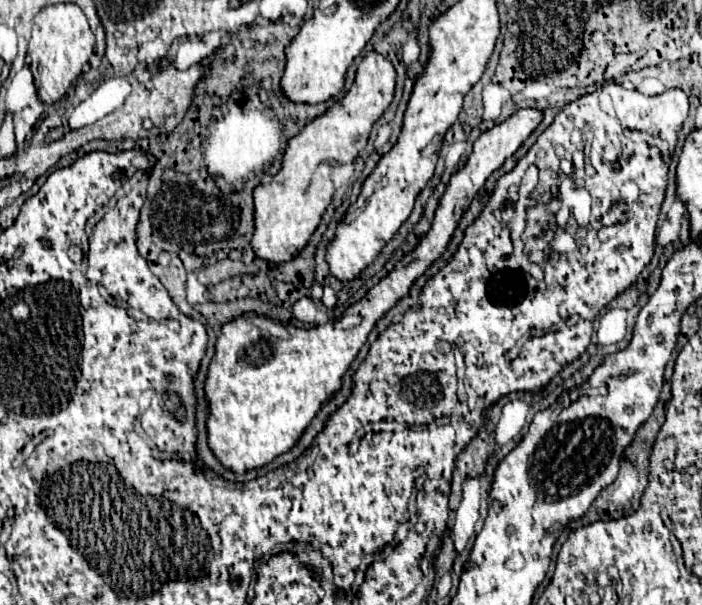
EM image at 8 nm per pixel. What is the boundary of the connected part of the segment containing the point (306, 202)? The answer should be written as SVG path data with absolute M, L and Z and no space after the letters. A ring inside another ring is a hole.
M369 52L359 68L351 90L335 102L325 114L311 120L301 134L287 140L283 152L281 170L273 176L271 184L259 184L253 190L255 208L255 230L253 230L253 252L269 262L289 262L309 242L311 234L319 226L321 214L331 202L335 186L329 172L335 164L353 162L365 148L369 132L375 120L387 110L395 92L395 68L393 64L377 54Z

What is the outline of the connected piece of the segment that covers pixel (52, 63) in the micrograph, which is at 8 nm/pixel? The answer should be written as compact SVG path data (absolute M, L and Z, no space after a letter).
M53 4L35 16L27 56L35 76L37 94L45 104L53 104L65 96L71 82L83 72L83 64L89 64L93 48L95 34L91 32L87 16L77 4Z

